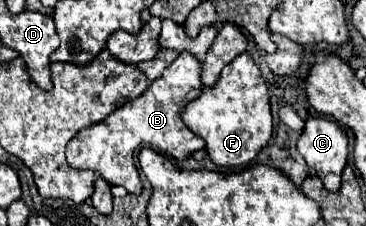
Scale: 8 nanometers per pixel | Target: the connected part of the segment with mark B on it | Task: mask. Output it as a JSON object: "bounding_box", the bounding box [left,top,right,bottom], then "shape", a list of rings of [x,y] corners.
{"bounding_box":[66,51,204,193],"shape":[[[182,51],[138,99],[128,101],[104,121],[82,129],[74,139],[70,139],[66,145],[68,165],[74,169],[92,169],[110,185],[122,185],[128,193],[140,193],[142,183],[134,165],[134,151],[138,147],[154,147],[176,159],[186,159],[194,151],[204,149],[204,139],[194,135],[182,121],[184,105],[196,99],[202,91],[200,73],[202,63],[192,53]]]}

